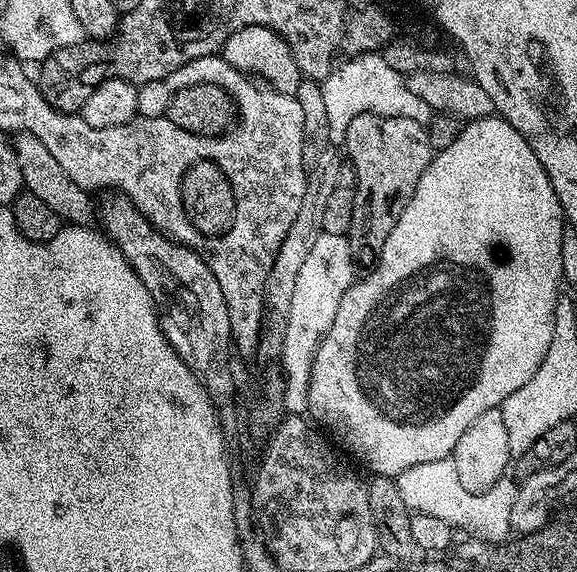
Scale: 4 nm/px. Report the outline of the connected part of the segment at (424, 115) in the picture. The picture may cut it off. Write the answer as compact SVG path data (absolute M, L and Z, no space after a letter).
M362 53L342 62L338 68L321 82L324 91L324 103L328 114L328 131L330 132L331 146L338 147L346 140L348 123L356 119L361 113L375 113L385 117L403 117L416 119L416 123L429 125L432 110L424 99L419 99L412 91L408 91L406 78L397 73L385 62L383 54Z

